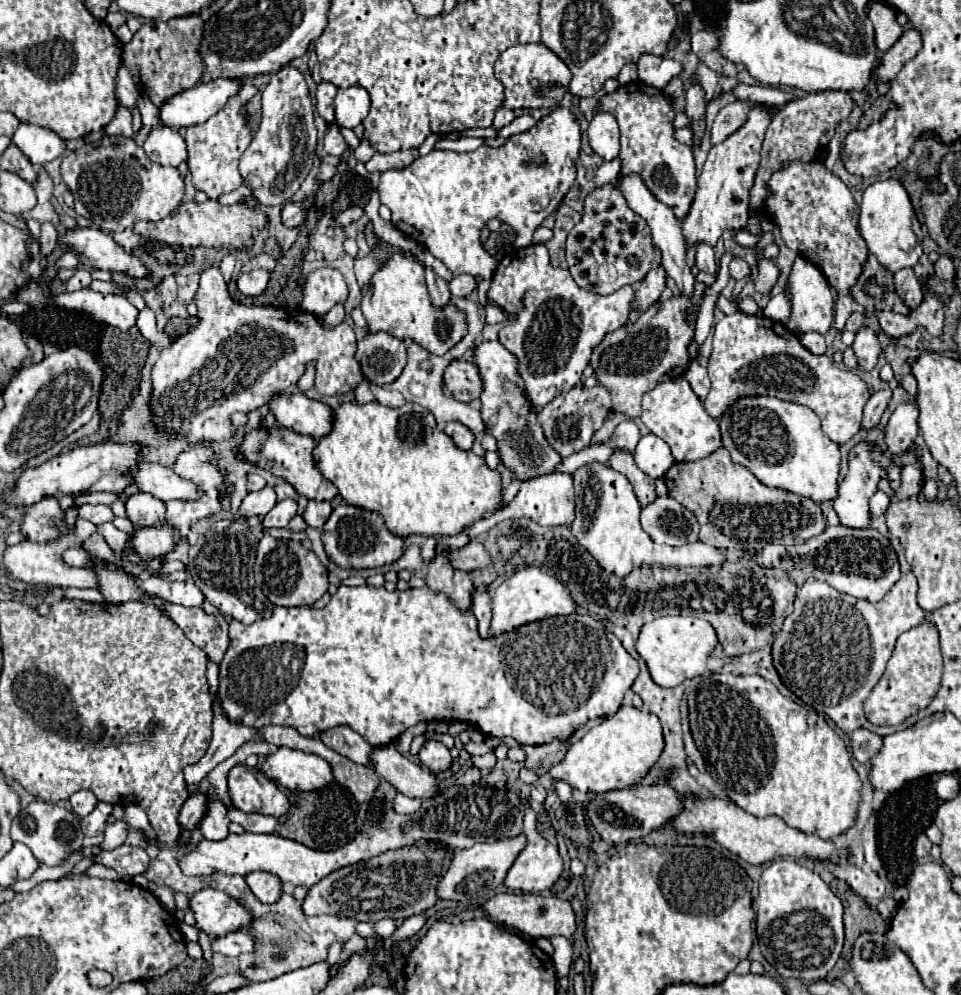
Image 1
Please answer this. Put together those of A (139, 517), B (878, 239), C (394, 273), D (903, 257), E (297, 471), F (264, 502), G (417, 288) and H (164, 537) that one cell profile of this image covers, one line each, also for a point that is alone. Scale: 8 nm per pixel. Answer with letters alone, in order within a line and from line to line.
A
B D
C G
E
F
H

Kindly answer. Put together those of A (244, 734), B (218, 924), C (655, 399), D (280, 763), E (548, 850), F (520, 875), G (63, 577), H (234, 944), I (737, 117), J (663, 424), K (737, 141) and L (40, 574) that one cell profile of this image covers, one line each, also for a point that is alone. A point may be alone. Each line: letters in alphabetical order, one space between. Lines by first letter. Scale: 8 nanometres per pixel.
A
B
C J
D
E F
G L
H
I
K

